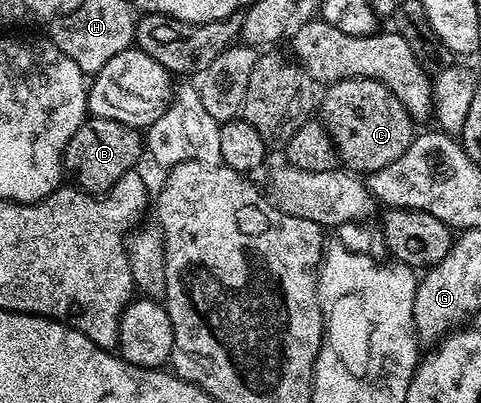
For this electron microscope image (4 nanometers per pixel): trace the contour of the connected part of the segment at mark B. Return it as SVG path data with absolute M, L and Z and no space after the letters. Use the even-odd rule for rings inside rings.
M91 117L72 135L65 150L66 168L77 171L78 186L89 194L105 194L123 173L132 170L144 154L145 141L132 124L117 119Z

